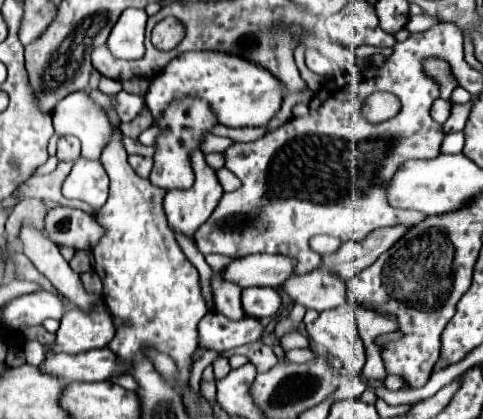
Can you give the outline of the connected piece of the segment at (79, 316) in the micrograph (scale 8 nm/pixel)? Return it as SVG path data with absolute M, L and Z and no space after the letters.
M69 309L55 335L55 343L49 345L53 353L77 355L107 347L115 337L115 329L105 313L101 313L101 317L85 317L85 313L77 313L77 309Z

